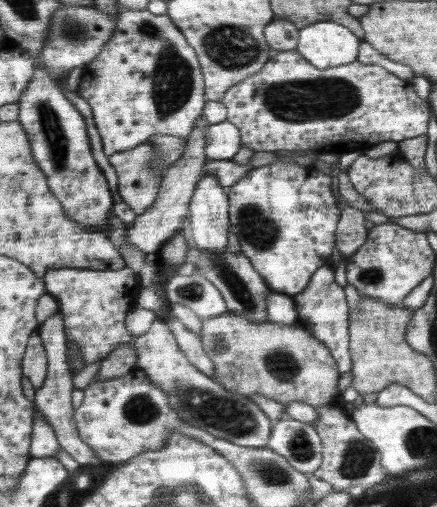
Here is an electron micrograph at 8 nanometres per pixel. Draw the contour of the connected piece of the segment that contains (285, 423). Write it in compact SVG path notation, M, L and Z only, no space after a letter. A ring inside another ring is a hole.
M283 416L271 425L266 444L271 450L285 457L299 472L311 475L323 460L322 442L312 424Z

